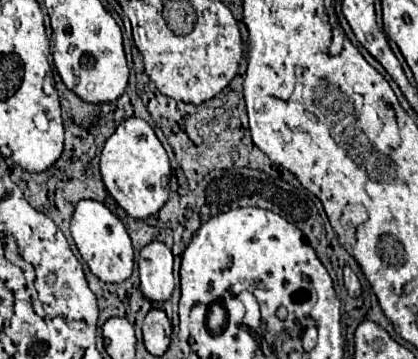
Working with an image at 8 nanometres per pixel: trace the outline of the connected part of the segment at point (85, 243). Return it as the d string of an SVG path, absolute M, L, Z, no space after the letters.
M79 201L71 219L73 241L89 265L91 273L97 275L103 283L123 283L133 273L133 247L125 231L125 225L99 201Z

